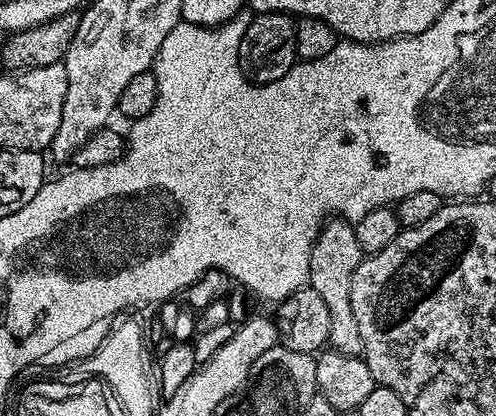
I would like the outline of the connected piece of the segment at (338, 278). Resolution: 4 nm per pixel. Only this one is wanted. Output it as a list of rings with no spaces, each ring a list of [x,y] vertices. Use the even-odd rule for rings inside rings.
[[[341,217],[331,218],[312,245],[308,286],[320,293],[324,306],[332,316],[329,346],[345,355],[362,355],[360,325],[356,325],[356,313],[352,313],[352,273],[356,273],[363,258],[364,253],[360,249],[360,241],[356,241],[353,226]]]

